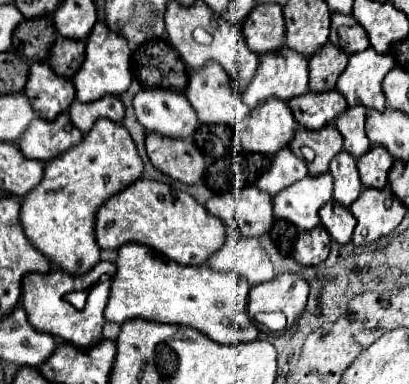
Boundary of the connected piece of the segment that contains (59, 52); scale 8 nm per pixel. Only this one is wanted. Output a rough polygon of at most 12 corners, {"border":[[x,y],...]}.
{"border":[[59,37],[49,65],[71,79],[83,65],[85,43]]}

